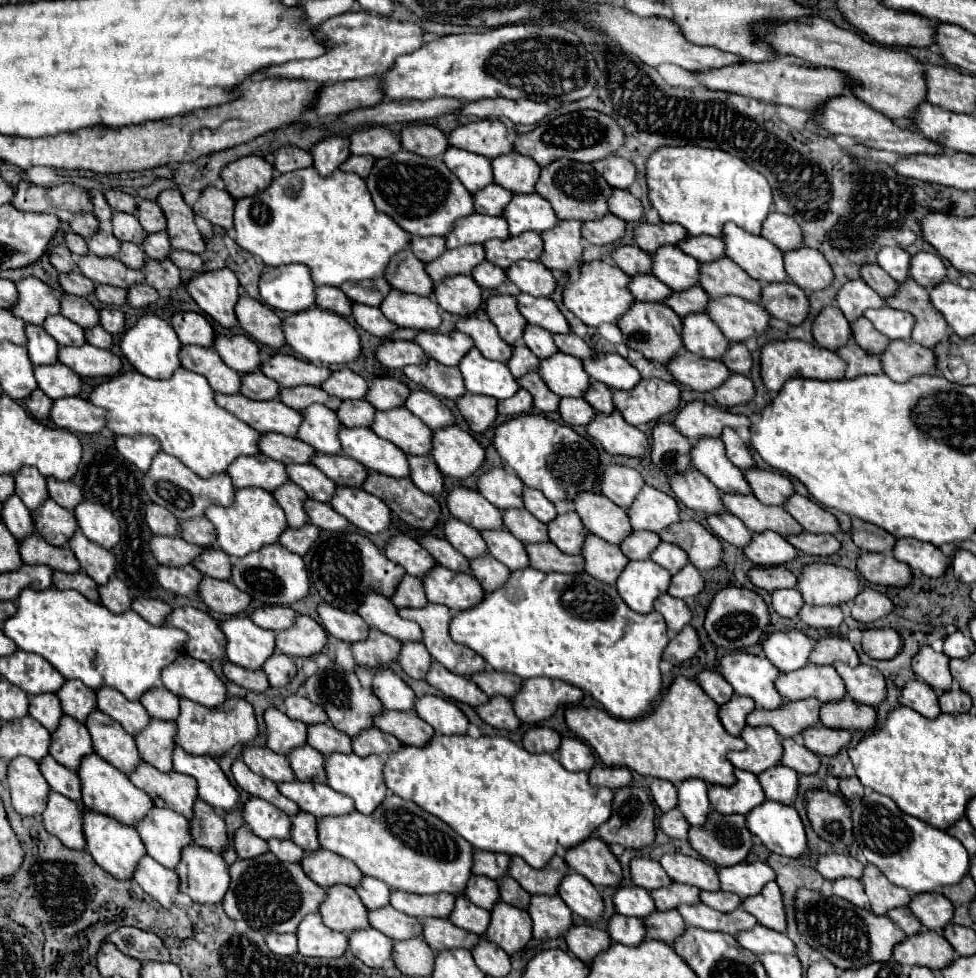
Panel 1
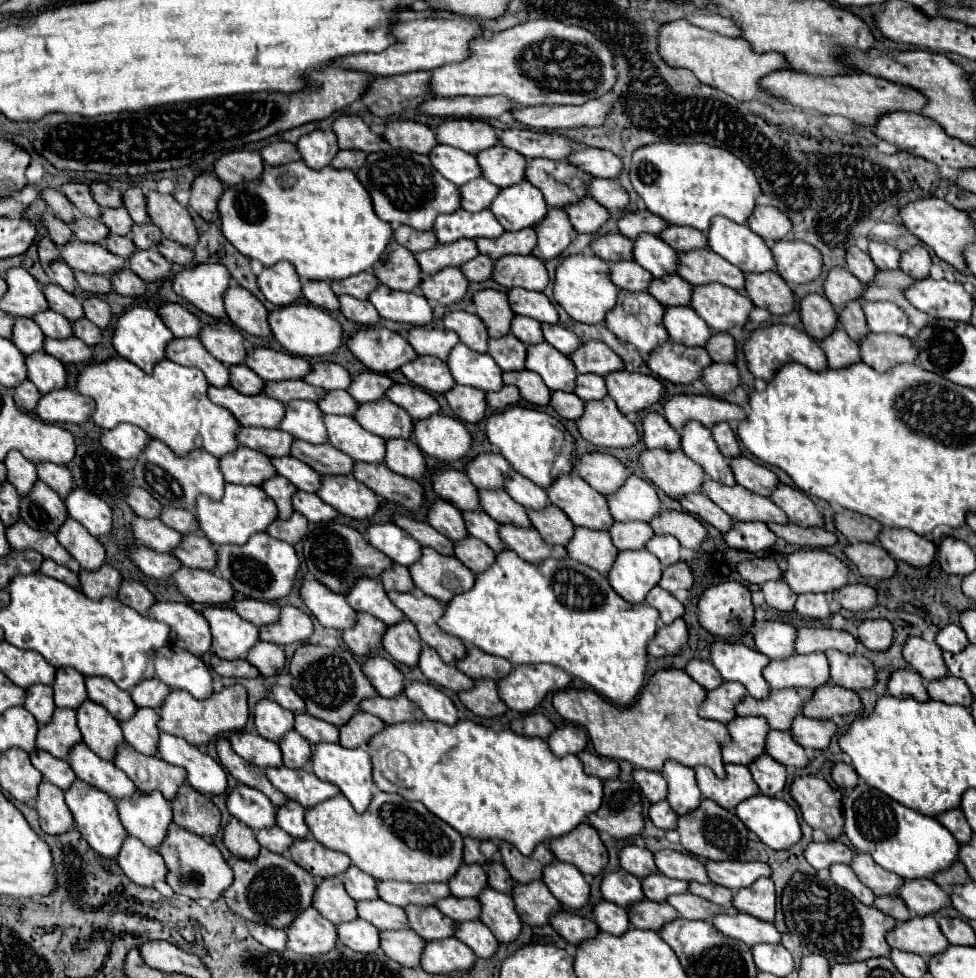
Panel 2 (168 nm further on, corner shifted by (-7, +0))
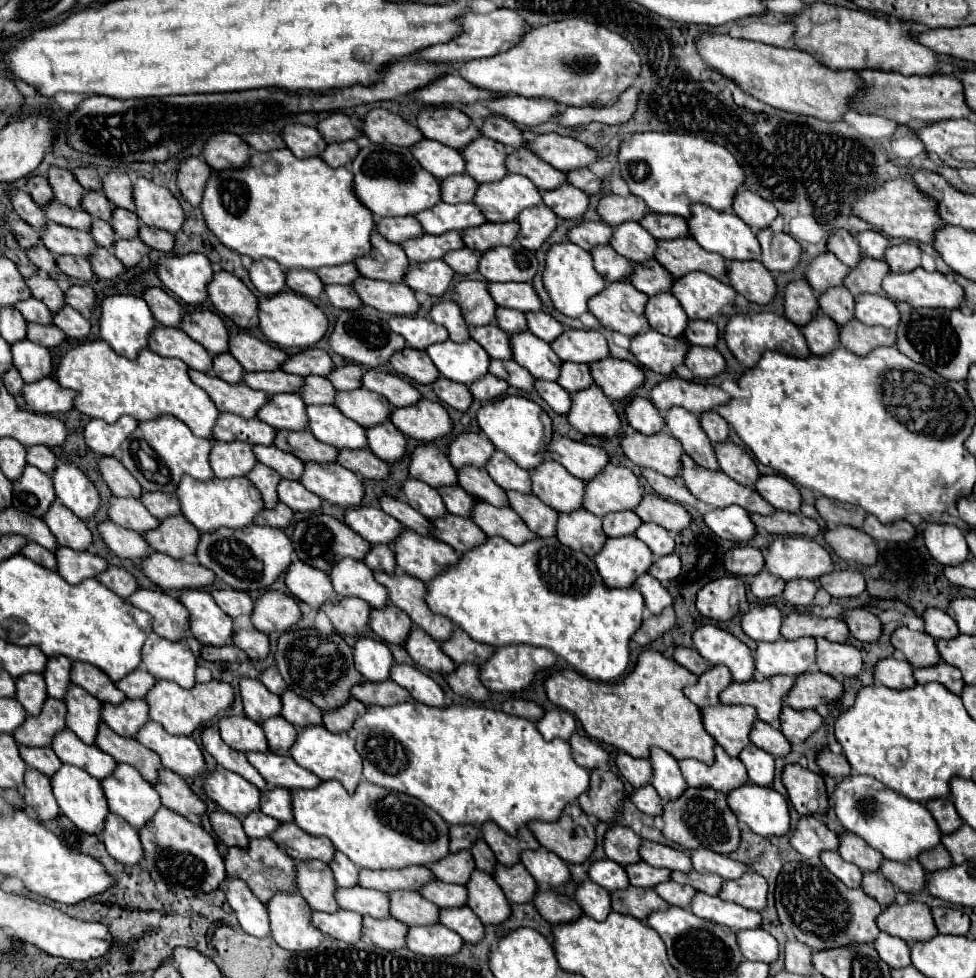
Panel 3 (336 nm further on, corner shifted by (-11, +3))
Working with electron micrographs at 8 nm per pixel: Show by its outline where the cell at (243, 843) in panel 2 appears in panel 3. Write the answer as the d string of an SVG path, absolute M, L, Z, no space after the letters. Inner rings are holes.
M216 811L216 813L210 813L210 823L212 823L212 829L216 831L218 839L224 843L224 845L234 845L234 847L248 847L248 837L244 833L244 827L242 827L242 821L232 815L232 813L224 813L224 811Z

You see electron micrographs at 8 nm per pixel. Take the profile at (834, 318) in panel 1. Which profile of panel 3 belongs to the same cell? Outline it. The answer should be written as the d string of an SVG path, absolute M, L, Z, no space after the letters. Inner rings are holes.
M802 279L788 283L784 293L784 309L786 309L786 317L794 325L804 327L808 321L812 321L818 315L820 305L816 293L812 293L812 287Z

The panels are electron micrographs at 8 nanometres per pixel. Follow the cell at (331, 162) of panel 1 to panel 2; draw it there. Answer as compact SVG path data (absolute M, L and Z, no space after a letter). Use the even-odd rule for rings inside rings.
M314 130L306 136L302 136L298 142L296 142L296 148L302 156L302 160L318 170L318 168L324 168L330 164L332 156L336 156L336 152L340 150L338 144L336 144L336 136L332 130L324 132L324 130Z

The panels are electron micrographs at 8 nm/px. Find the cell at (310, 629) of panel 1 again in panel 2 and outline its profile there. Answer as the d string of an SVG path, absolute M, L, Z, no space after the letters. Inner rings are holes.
M282 606L280 618L260 628L260 640L272 644L302 644L312 636L312 620L296 606Z

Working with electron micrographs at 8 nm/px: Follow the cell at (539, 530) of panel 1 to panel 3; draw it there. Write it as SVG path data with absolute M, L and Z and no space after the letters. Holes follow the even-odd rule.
M464 467L458 469L458 483L460 487L472 495L478 501L490 503L494 507L508 507L508 497L506 491L500 489L486 473L486 469L474 469L474 467Z

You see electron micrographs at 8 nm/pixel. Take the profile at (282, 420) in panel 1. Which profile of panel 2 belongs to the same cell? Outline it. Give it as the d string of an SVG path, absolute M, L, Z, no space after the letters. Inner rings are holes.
M208 386L208 398L214 404L230 410L232 416L240 422L240 426L278 428L284 414L284 404L280 404L278 400L272 400L270 396L264 394L244 396L236 392L232 386L226 388Z

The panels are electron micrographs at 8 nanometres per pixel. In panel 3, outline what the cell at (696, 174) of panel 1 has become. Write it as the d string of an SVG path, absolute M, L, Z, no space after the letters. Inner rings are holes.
M636 133L620 145L620 171L630 191L642 197L650 211L692 217L692 205L704 203L718 211L732 211L732 201L744 185L744 171L728 149L702 137L676 133Z

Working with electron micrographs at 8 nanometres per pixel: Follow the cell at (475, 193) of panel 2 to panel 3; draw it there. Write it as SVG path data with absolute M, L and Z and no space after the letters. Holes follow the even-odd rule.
M464 173L440 181L440 187L444 203L472 203L474 193L478 189L478 181L472 181L472 177Z

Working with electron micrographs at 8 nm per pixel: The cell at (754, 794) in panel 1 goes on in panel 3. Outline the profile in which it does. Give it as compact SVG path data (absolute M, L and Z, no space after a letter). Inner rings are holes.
M716 745L714 753L716 753L714 765L706 765L696 759L680 761L682 775L690 787L708 787L720 793L724 791L728 795L730 789L738 789L748 783L746 767L740 759L728 757L720 745Z

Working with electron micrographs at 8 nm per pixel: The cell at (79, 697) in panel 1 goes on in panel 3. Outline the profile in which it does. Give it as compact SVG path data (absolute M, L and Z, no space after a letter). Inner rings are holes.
M60 655L60 657L48 659L44 679L46 679L46 687L48 687L50 697L64 699L64 693L68 691L68 685L72 683L70 669L72 669L72 661L68 661L68 657Z

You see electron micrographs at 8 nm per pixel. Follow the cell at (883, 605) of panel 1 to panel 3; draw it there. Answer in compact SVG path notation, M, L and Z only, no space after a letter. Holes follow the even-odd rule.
M834 571L826 577L820 577L820 585L836 599L858 597L866 591L866 581L860 573L854 571Z

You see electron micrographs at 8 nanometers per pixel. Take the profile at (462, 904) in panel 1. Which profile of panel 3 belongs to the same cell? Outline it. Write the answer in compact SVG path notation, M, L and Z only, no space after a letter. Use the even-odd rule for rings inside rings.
M432 881L420 889L420 893L438 905L440 909L448 907L466 907L468 897L466 897L466 887L464 885L450 885L444 881Z

